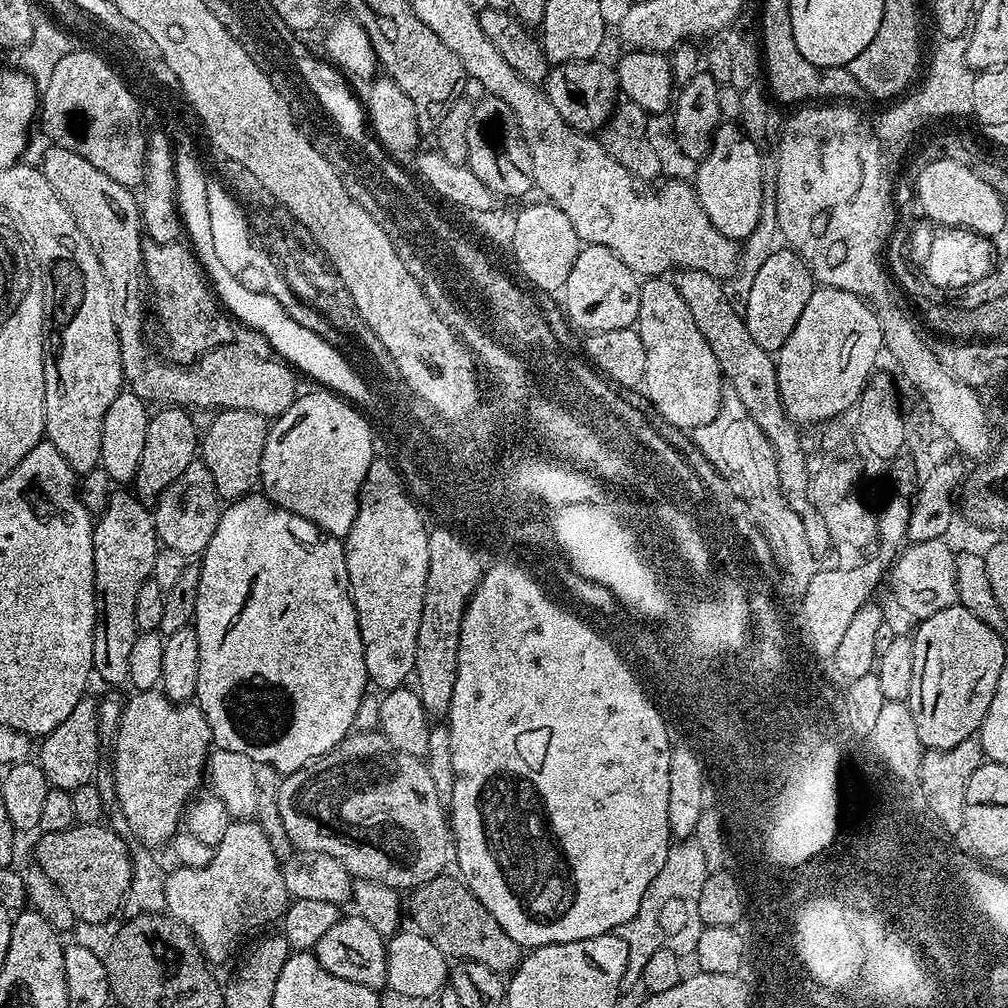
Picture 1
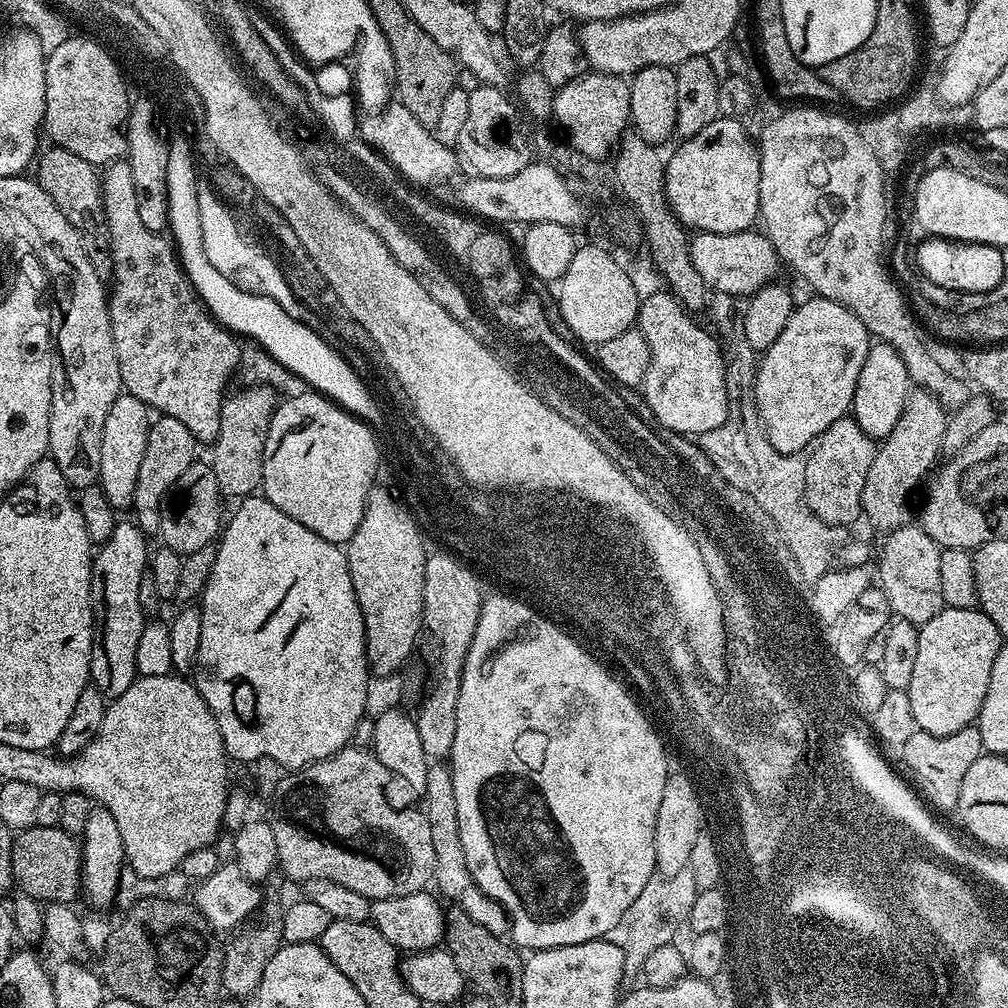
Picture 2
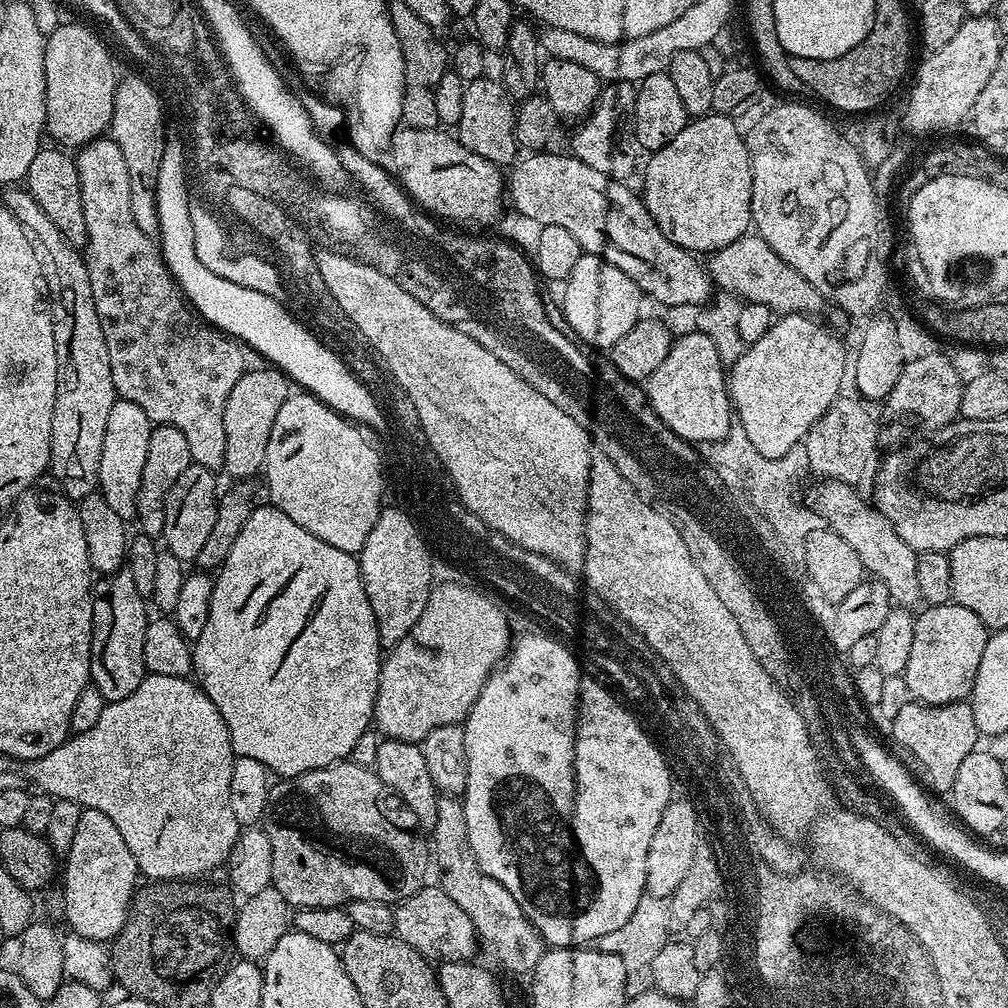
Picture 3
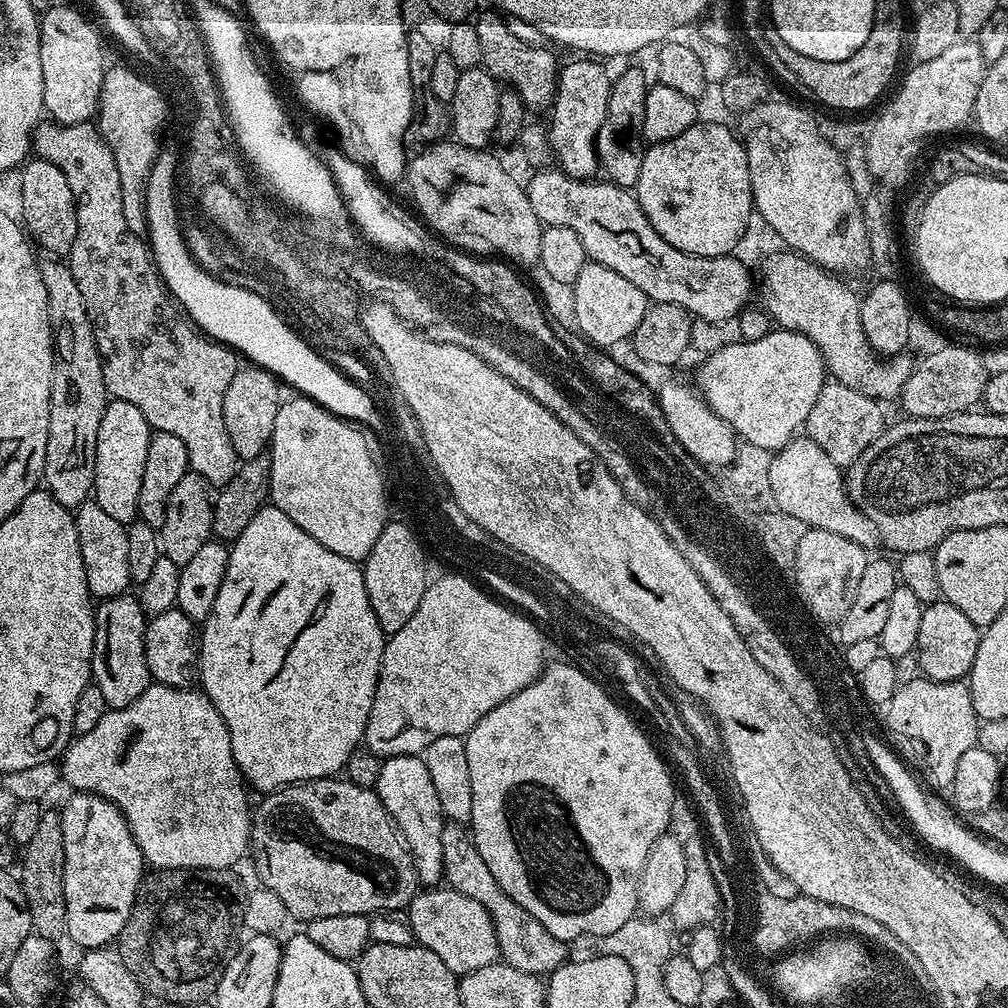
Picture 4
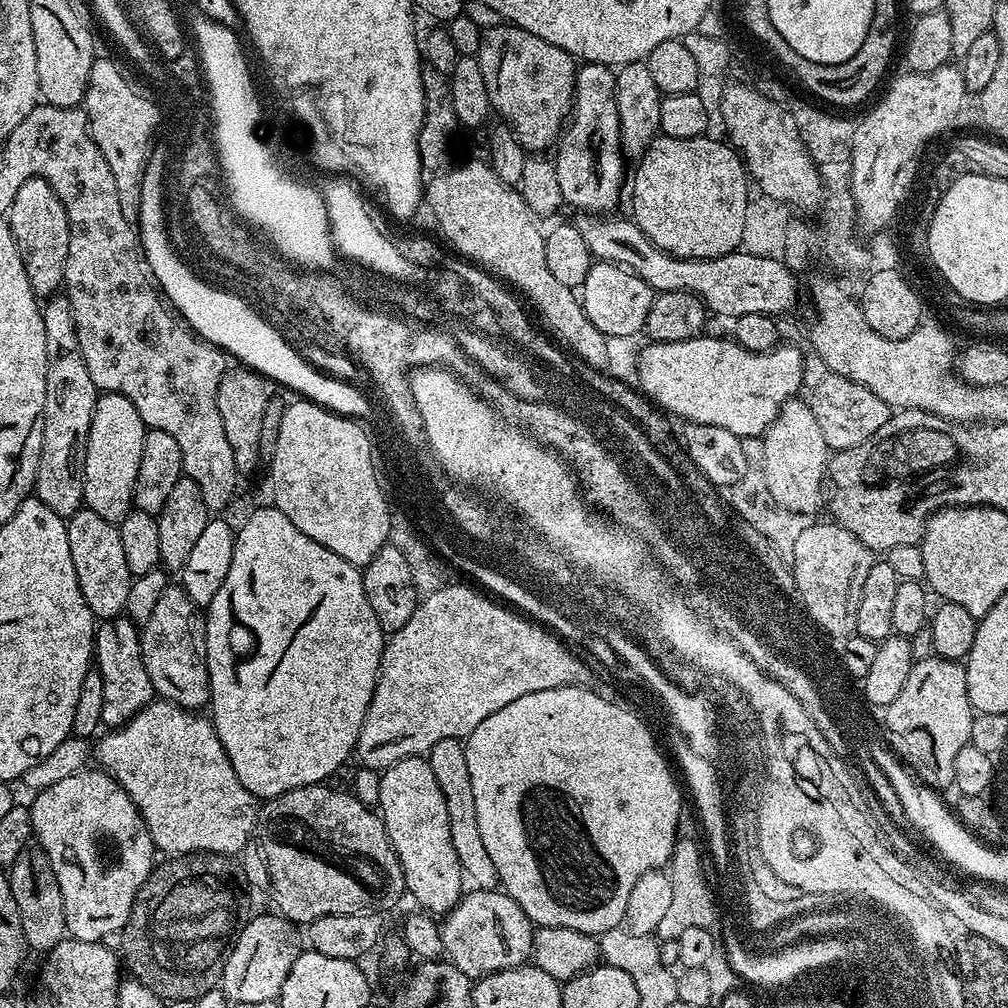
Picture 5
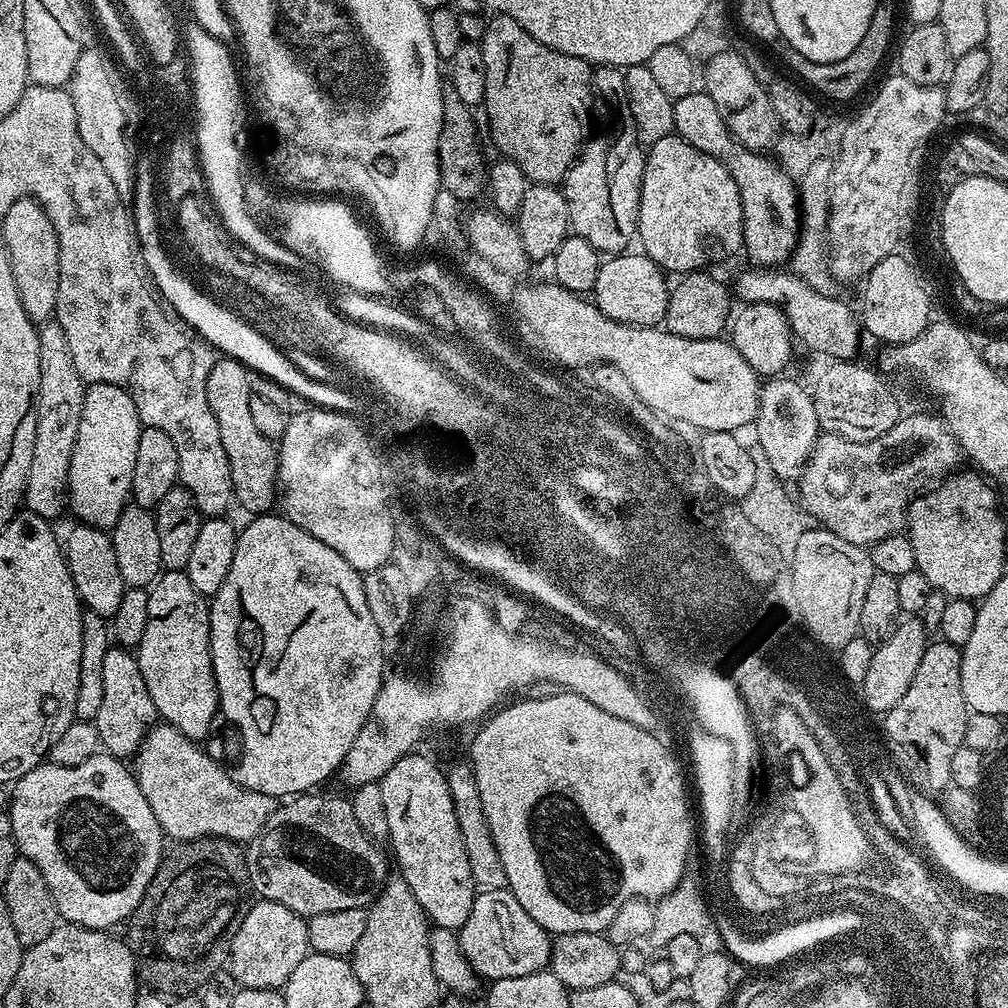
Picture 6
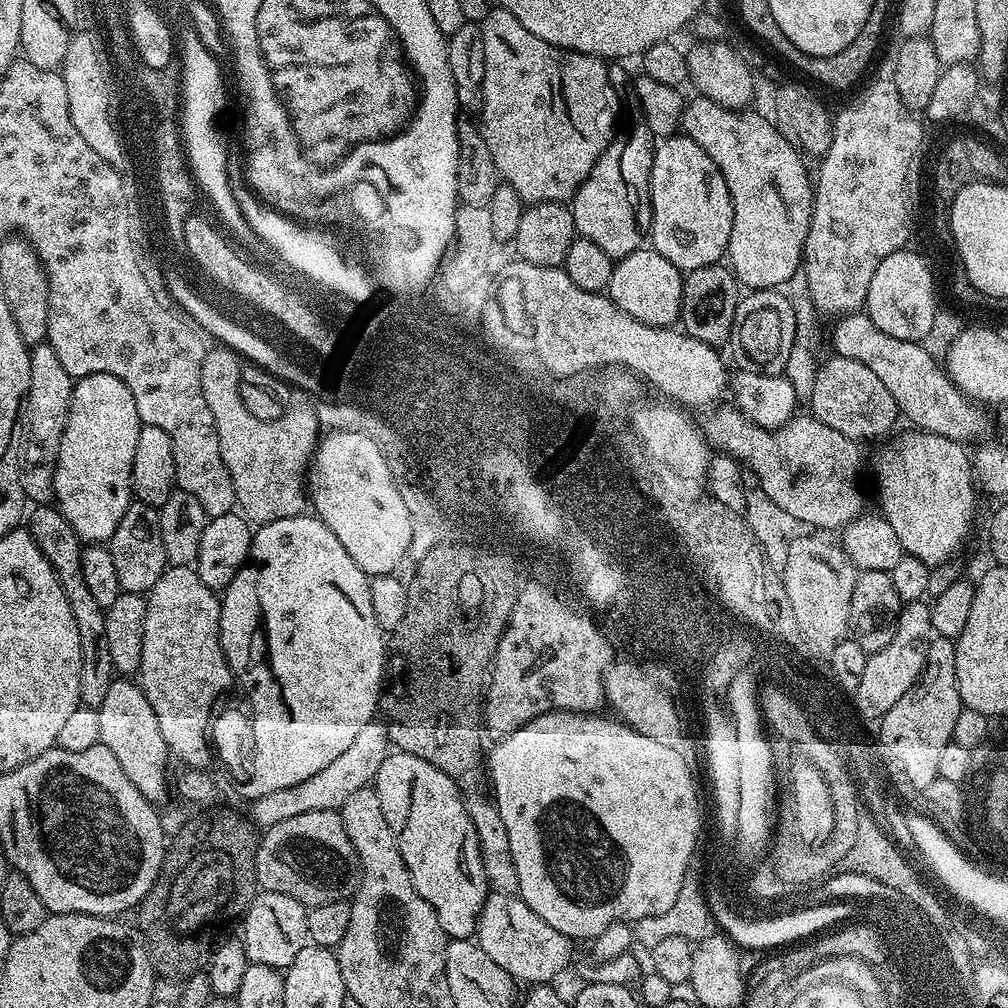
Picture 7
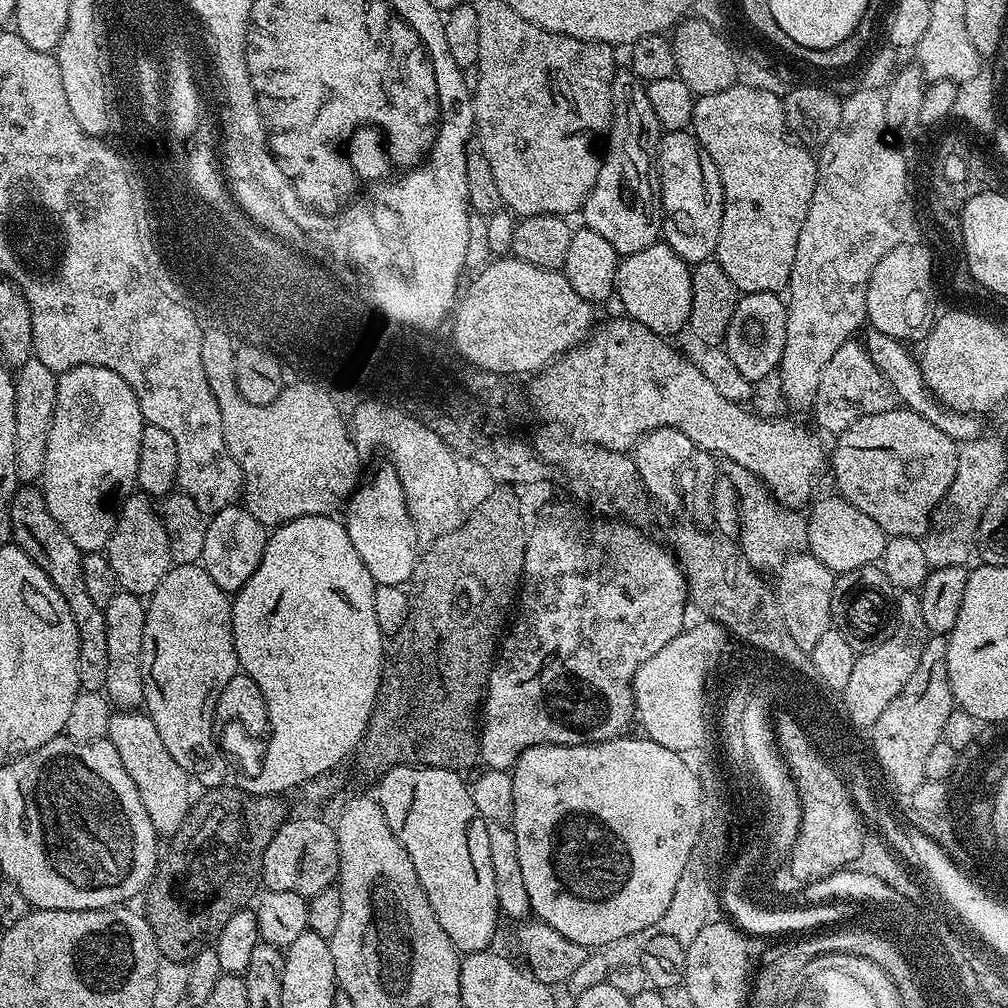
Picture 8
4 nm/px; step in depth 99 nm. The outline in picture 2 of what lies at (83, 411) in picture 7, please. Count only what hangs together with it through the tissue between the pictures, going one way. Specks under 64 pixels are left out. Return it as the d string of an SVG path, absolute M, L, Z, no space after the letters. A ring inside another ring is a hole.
M127 394L119 396L114 406L110 406L110 414L106 414L106 426L102 426L102 454L98 483L114 509L131 509L134 486L138 486L138 470L142 466L142 454L146 451L149 423L148 405Z

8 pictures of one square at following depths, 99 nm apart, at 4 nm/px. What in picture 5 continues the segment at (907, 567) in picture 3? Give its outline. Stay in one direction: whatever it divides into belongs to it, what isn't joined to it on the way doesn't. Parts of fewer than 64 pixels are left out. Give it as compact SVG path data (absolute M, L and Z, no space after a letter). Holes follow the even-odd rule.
M793 398L785 402L782 410L774 418L774 422L765 430L762 437L764 443L764 485L768 496L775 507L785 512L813 514L820 507L825 507L826 492L820 488L812 488L815 484L825 483L828 472L830 449L826 438L822 438L822 430L818 427L818 418L814 418L814 410L807 399Z

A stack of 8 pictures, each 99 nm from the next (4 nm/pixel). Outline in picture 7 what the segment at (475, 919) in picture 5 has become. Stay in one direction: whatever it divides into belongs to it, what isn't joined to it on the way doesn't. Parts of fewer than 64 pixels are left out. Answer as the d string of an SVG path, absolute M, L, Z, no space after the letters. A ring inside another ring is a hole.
M491 891L479 914L476 941L482 950L511 974L519 983L544 986L552 982L568 966L572 958L571 937L554 930L548 922L534 914L515 893Z

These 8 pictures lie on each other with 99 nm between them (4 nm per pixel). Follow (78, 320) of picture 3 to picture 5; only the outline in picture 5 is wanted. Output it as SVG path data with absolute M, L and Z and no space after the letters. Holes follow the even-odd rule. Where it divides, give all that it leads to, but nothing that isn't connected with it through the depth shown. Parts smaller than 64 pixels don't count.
M57 294L43 301L46 326L46 406L42 450L36 471L35 499L41 500L54 514L73 516L84 504L84 463L86 442L90 434L90 422L94 418L94 406L98 390L86 370L82 350L78 346L78 334L74 326L74 314L67 295Z

